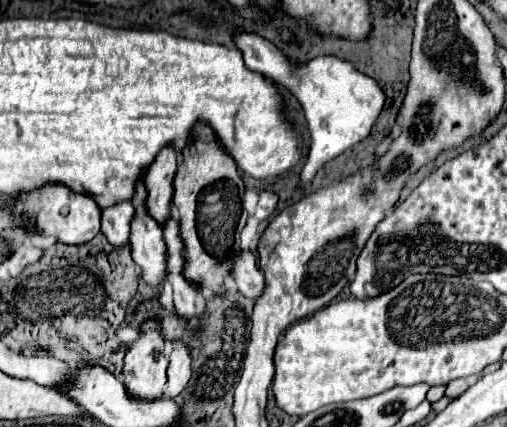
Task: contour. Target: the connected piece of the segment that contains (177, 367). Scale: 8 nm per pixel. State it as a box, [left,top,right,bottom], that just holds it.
[164,342,190,398]

